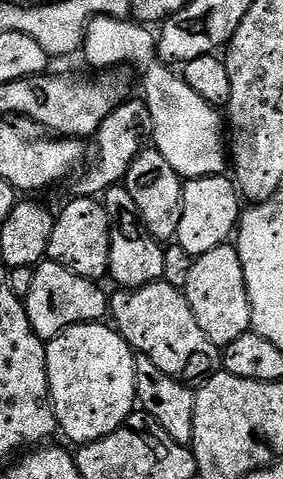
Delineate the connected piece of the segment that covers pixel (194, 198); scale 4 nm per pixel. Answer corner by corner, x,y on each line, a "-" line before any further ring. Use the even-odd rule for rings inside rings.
223,174
188,178
183,183
183,211
177,244
193,256
224,245
236,233
241,217
241,195
232,179

